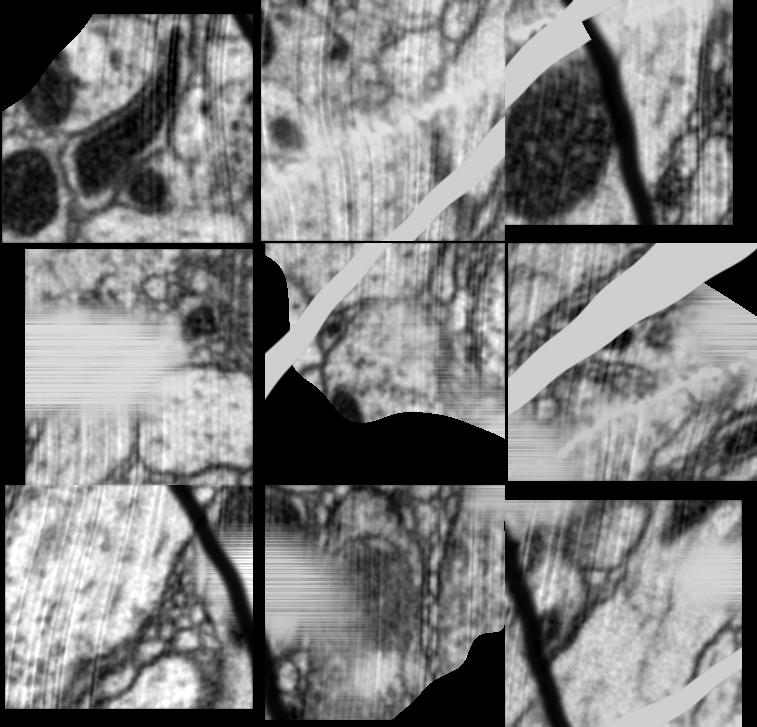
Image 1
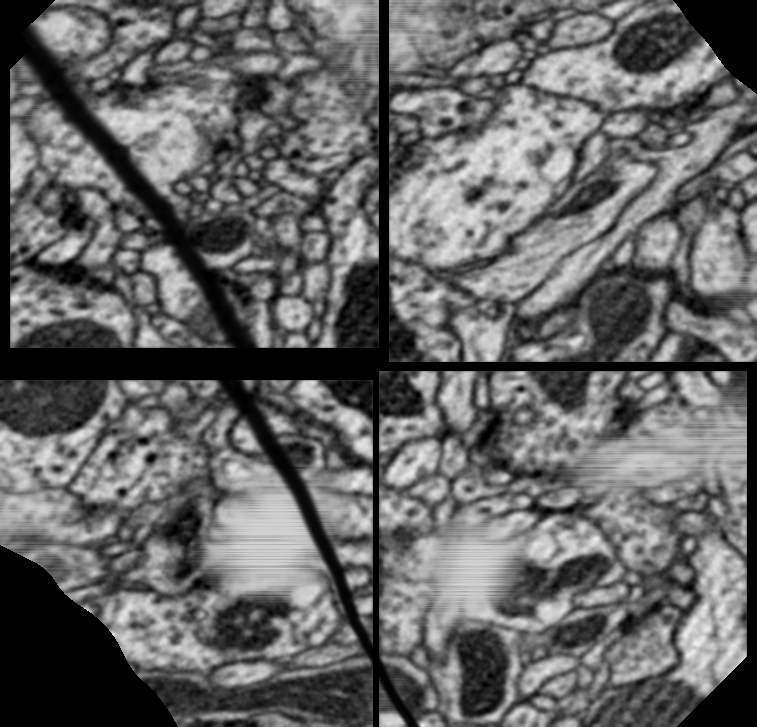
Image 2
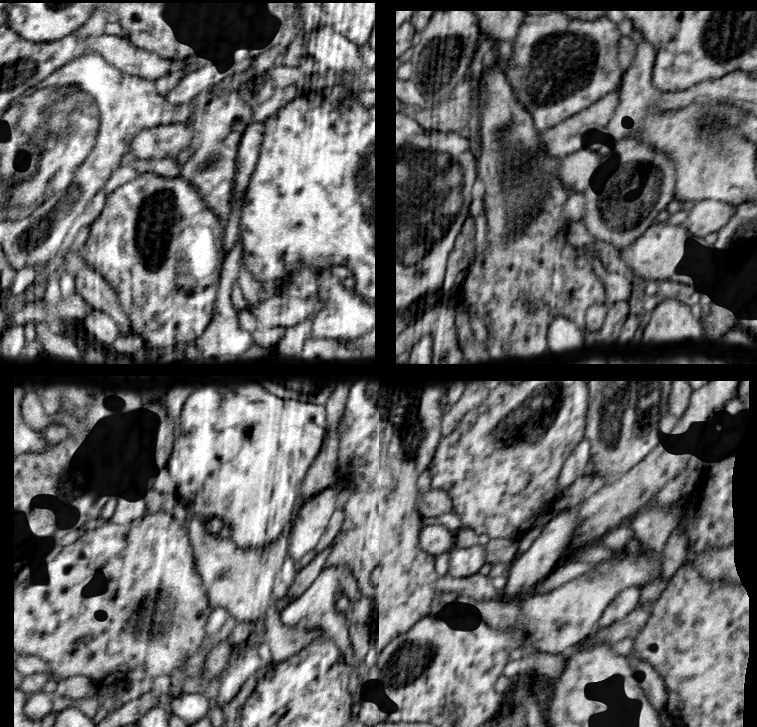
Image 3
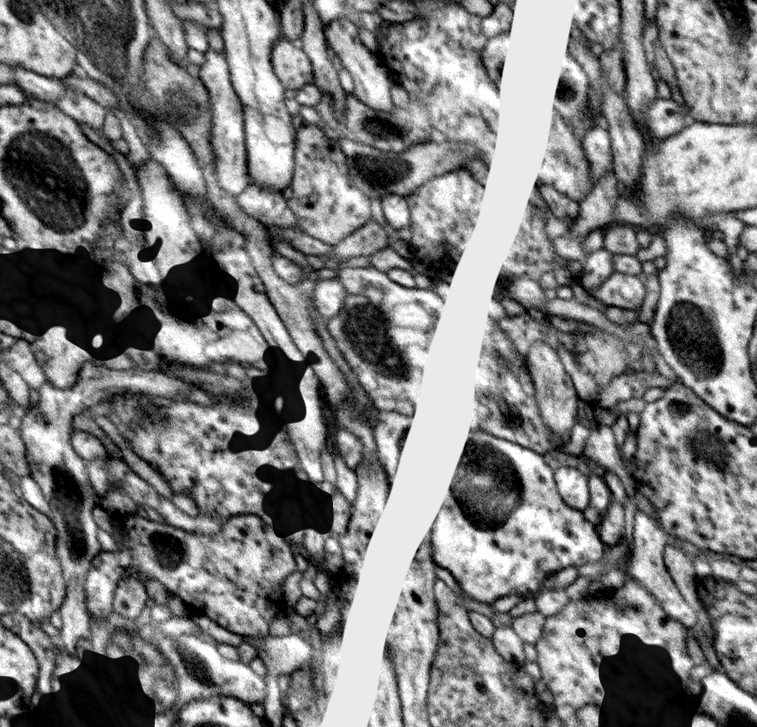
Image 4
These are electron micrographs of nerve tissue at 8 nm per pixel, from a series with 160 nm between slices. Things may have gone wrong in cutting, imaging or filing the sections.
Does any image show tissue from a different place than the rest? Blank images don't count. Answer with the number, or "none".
1

